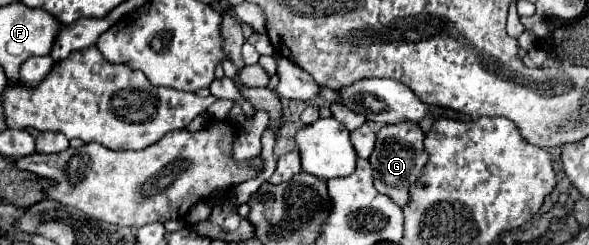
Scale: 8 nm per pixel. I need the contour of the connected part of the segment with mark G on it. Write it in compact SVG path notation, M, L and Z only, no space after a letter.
M401 122L401 124L383 126L377 134L377 144L375 144L375 150L369 158L371 168L373 168L375 190L389 196L401 208L407 206L409 188L411 188L411 184L415 184L415 180L419 178L419 174L427 162L427 152L423 150L423 138L425 136L415 122Z

